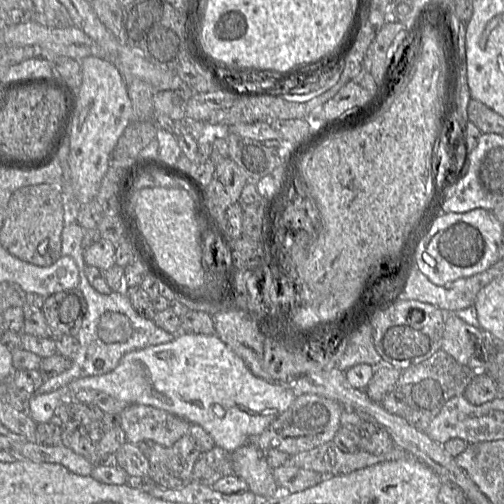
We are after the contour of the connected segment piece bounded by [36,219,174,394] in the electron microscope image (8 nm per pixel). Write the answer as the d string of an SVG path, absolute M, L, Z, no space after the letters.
M68 219L61 233L62 255L70 256L76 263L79 272L78 288L82 292L87 311L81 328L76 336L78 351L70 360L69 367L62 373L45 379L37 389L36 394L53 392L65 388L73 380L106 374L117 367L122 357L135 350L167 343L174 337L173 334L159 328L152 319L142 317L133 308L127 294L123 290L102 294L96 291L85 275L84 249L82 239L85 229L74 219Z

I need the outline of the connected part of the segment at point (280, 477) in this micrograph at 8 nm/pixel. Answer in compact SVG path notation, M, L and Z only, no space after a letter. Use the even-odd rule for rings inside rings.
M288 462L272 469L273 477L281 492L293 493L315 486L324 478L318 472L297 467Z

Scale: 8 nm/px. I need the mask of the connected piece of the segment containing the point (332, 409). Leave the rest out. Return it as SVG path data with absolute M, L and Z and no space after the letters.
M314 394L299 395L286 411L276 417L261 434L252 438L249 444L262 451L277 449L290 456L311 450L333 440L340 428L342 411L342 406L334 400Z

